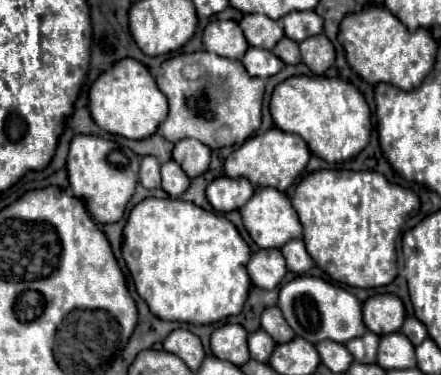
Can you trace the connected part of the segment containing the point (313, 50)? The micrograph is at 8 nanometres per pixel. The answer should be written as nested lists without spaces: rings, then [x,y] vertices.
[[[324,34],[310,36],[300,42],[300,52],[302,52],[302,62],[314,72],[314,74],[324,74],[332,62],[334,62],[334,46]]]

